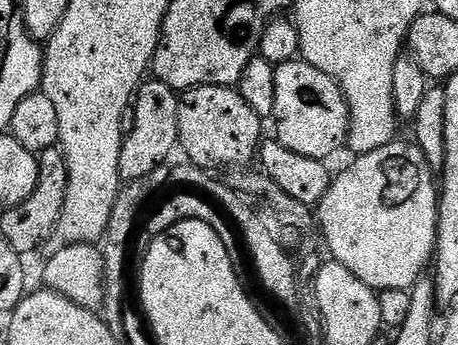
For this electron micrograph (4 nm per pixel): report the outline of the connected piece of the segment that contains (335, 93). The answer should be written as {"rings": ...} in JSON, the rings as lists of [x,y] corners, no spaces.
{"rings":[[[300,57],[292,59],[290,63],[276,64],[276,68],[276,138],[287,149],[303,153],[303,157],[328,160],[329,155],[336,153],[337,147],[346,146],[349,137],[349,102],[345,99],[344,92],[334,79],[327,77],[327,73],[315,69],[315,65],[306,63]]]}

